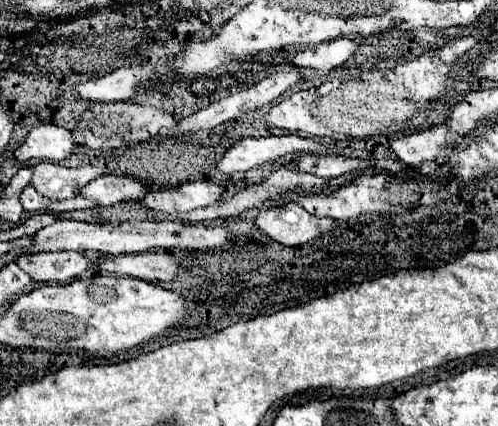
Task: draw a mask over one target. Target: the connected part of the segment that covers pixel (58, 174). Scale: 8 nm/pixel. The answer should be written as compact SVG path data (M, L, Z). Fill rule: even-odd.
M39 162L31 166L33 188L51 200L65 200L79 192L81 186L91 182L101 174L109 174L105 168L97 166L79 166L79 168L65 168L53 162Z

